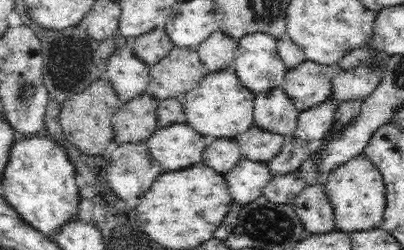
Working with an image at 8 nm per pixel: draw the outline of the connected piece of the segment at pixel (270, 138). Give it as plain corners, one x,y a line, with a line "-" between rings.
254,125
246,133
239,134
237,138
244,159
267,165
271,159
282,153
287,142
287,137
262,130

